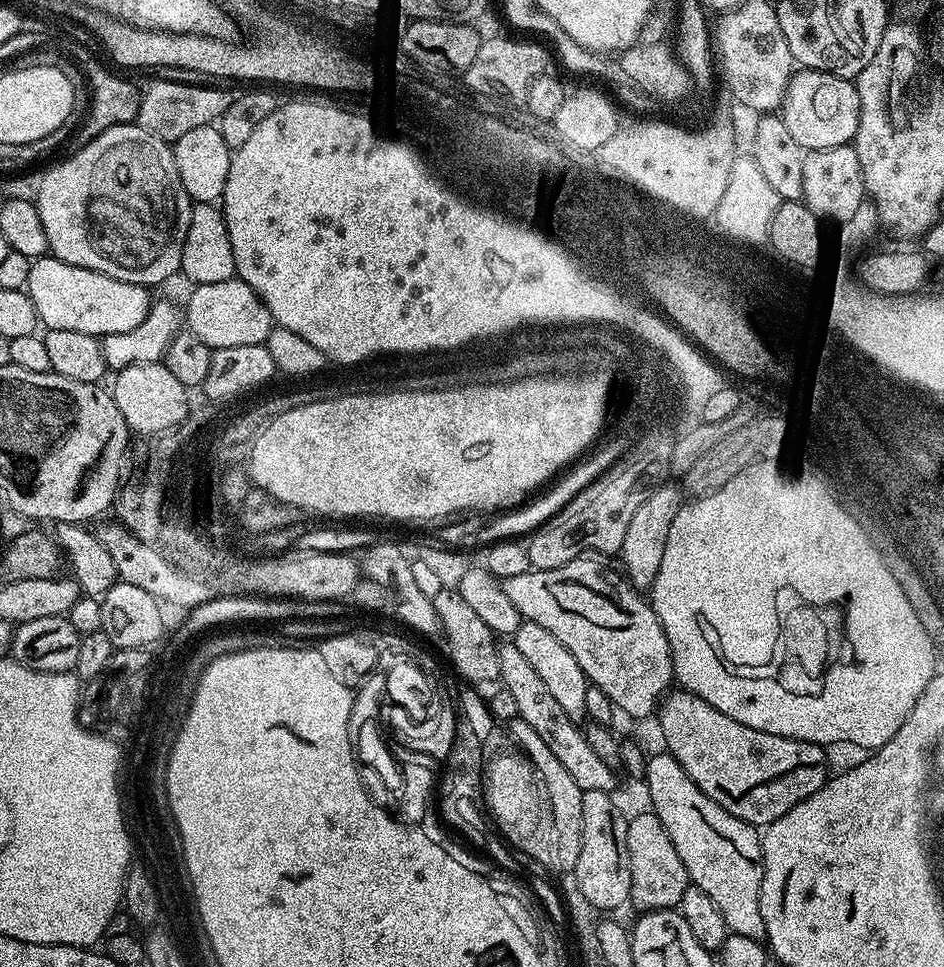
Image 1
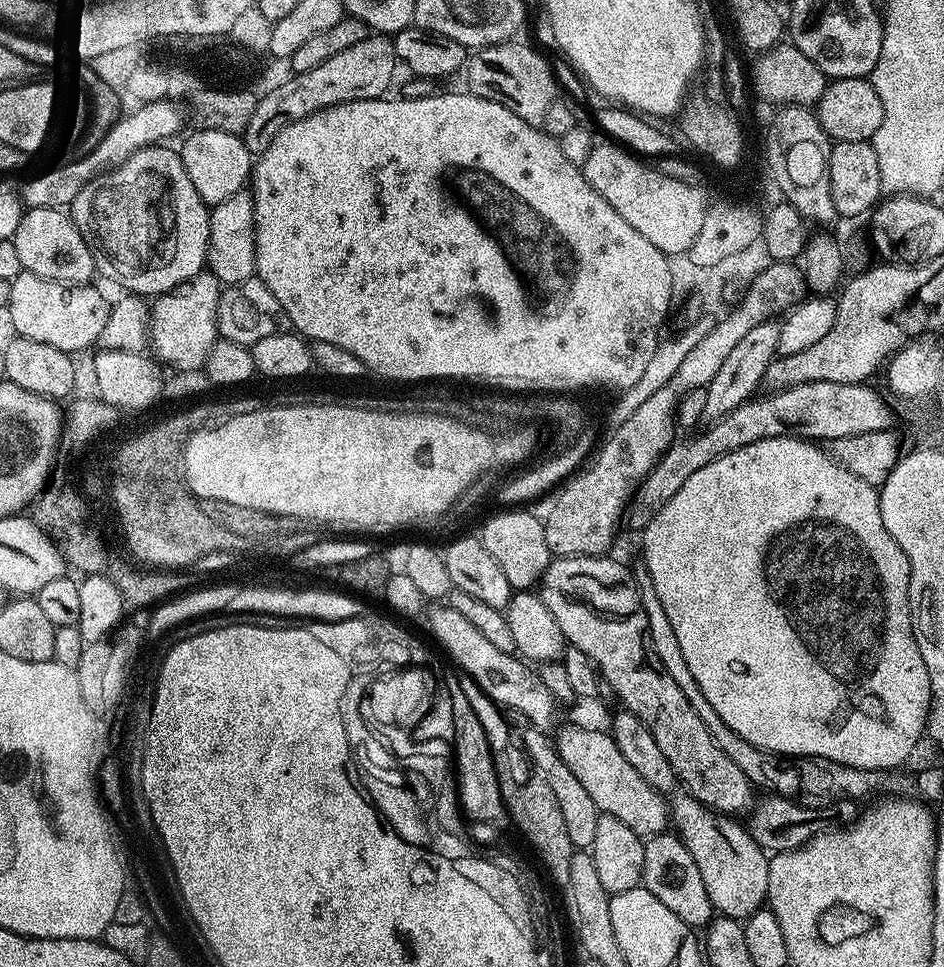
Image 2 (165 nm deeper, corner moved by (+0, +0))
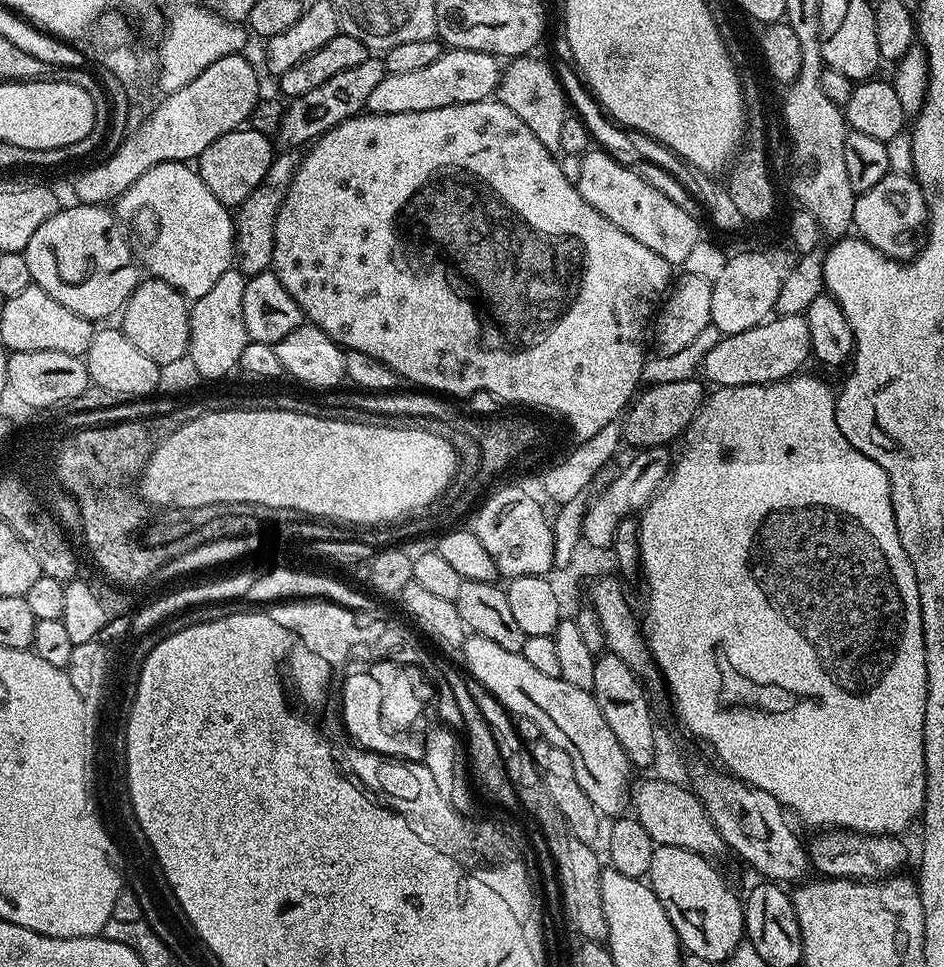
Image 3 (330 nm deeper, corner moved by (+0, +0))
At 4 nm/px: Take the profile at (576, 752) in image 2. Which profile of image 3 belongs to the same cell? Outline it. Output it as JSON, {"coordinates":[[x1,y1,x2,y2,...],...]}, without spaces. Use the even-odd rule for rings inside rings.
{"coordinates":[[655,778,638,780,630,788,630,808,631,811,636,811,633,812,635,819,640,821,642,830,646,830,646,834,650,834,653,844,682,846,682,850,690,850,711,861,715,861,716,856,726,852,722,834,718,834,710,814,706,814,702,802,696,797,691,787,674,785,673,782]]}

